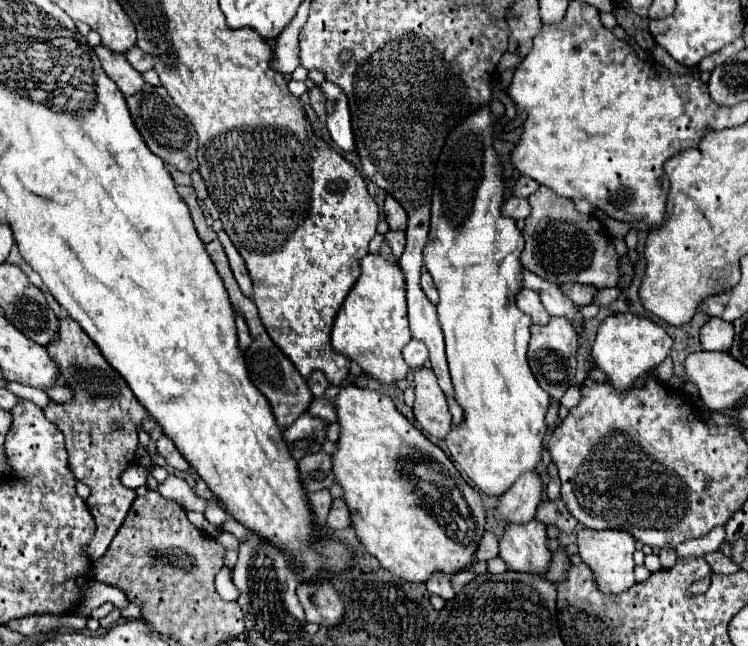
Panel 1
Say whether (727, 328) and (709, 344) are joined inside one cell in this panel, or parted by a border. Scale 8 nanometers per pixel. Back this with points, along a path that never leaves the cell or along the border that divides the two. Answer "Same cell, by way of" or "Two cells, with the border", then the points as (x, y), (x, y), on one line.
Same cell, by way of (719, 337)

